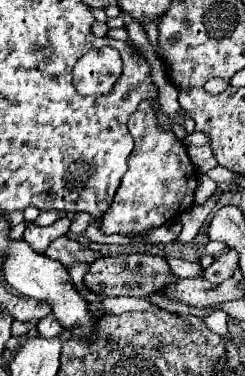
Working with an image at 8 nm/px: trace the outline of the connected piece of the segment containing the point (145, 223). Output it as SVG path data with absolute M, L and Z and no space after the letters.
M142 101L136 113L130 115L128 131L134 137L134 151L130 153L128 171L122 177L114 201L100 217L100 231L106 235L124 233L134 237L148 233L170 219L176 219L192 205L198 185L196 167L192 165L186 147L176 139L174 133L166 133L158 127L150 101Z

